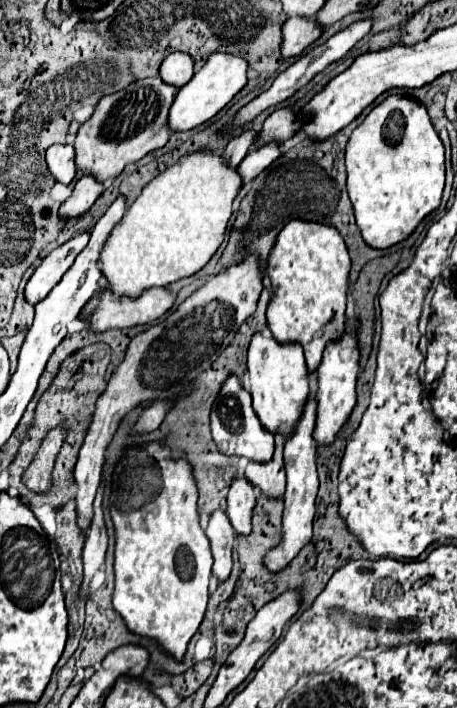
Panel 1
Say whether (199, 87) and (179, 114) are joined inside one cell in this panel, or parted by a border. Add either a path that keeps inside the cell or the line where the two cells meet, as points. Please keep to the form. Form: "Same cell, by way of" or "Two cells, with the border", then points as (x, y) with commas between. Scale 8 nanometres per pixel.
Same cell, by way of (190, 104)

